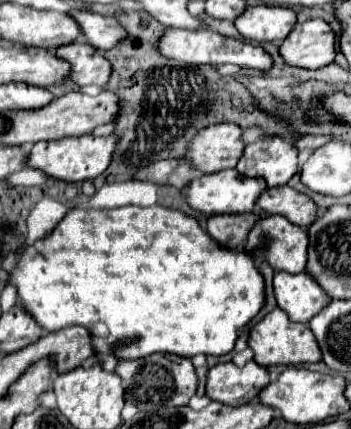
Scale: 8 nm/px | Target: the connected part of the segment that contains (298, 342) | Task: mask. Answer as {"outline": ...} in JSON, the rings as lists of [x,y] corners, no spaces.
{"outline":[[[273,309],[267,313],[249,333],[247,345],[255,353],[255,363],[261,367],[269,365],[303,365],[303,363],[317,363],[321,359],[321,351],[317,347],[317,341],[313,339],[313,333],[309,331],[309,325],[303,323],[289,323],[289,317],[281,309]]]}

